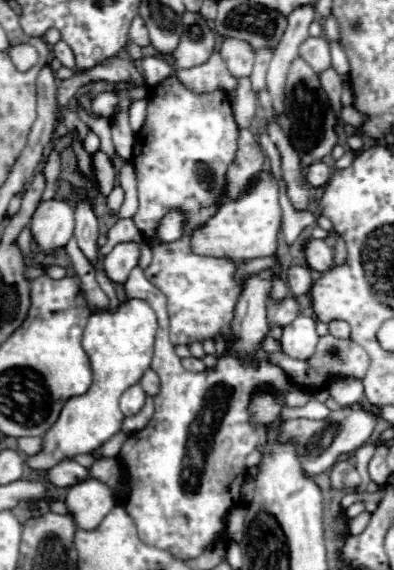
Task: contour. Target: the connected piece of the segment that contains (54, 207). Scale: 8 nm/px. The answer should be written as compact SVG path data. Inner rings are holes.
M42 201L30 223L32 239L42 253L62 249L74 233L74 209L66 201Z

